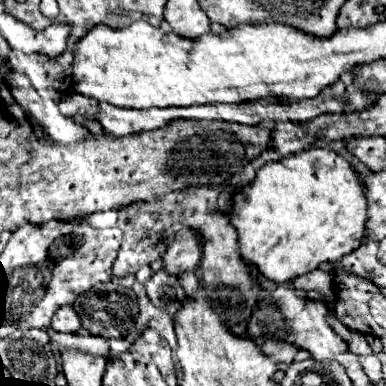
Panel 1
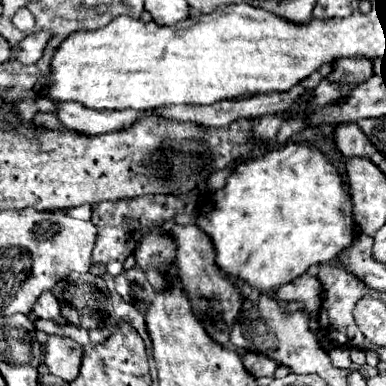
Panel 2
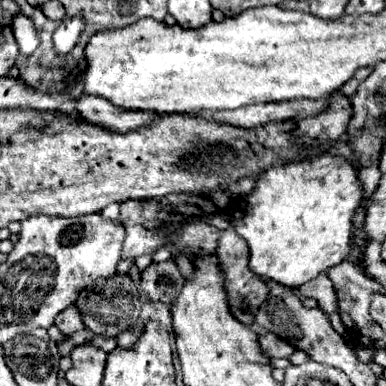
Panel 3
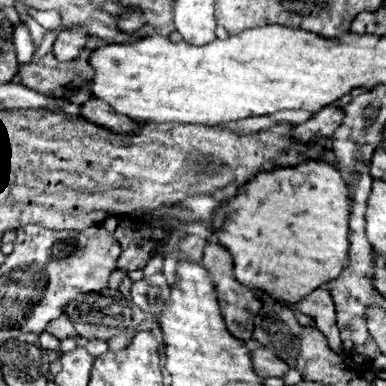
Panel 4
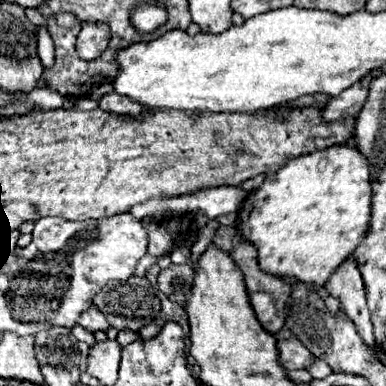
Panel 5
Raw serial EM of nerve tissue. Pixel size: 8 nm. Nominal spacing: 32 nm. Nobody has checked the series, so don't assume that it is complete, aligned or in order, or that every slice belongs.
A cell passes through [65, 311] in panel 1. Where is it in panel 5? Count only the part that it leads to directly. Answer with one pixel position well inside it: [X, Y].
[94, 320]

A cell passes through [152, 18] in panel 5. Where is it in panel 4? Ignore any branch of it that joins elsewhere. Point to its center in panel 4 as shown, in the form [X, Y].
[131, 21]

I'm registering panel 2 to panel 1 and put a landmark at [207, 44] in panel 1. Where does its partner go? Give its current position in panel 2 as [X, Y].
[187, 31]

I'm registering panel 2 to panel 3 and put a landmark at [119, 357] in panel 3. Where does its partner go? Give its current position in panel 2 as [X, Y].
[93, 350]

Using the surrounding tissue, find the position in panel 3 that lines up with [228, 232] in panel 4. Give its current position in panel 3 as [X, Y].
[245, 226]

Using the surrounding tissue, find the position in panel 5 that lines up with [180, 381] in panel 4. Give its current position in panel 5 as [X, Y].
[207, 369]

